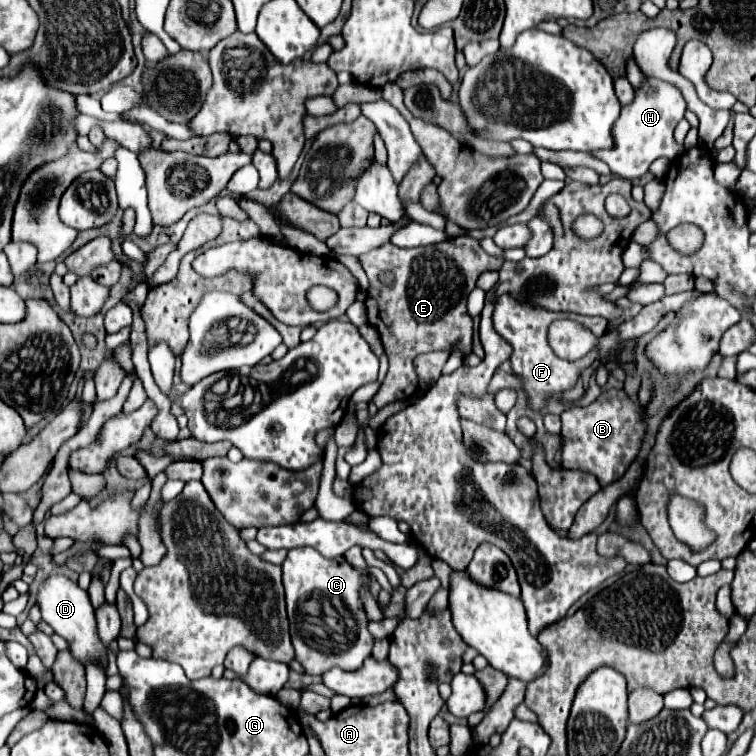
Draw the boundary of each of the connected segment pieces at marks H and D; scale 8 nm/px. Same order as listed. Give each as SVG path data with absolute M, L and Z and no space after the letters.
M649 78L641 90L635 90L635 100L629 106L621 108L621 116L611 130L613 148L597 150L593 152L593 156L603 160L611 168L611 172L619 178L627 180L639 178L649 170L653 160L661 156L675 160L685 152L685 148L677 144L673 138L673 130L677 122L683 118L683 114L685 114L685 100L681 92L667 82Z
M53 574L41 580L39 590L37 590L37 606L41 608L43 620L65 640L69 640L69 650L79 662L85 662L87 658L97 662L99 666L107 666L107 654L105 648L101 646L101 640L97 636L97 622L93 614L93 606L89 602L87 591L81 590L77 582L69 580L63 574Z

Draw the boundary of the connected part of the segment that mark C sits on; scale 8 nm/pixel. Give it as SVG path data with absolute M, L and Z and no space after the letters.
M293 548L283 562L283 586L295 660L303 666L305 674L323 674L333 666L343 670L361 668L375 644L359 596L359 590L369 586L369 574L353 568L343 556L325 558L313 548Z

